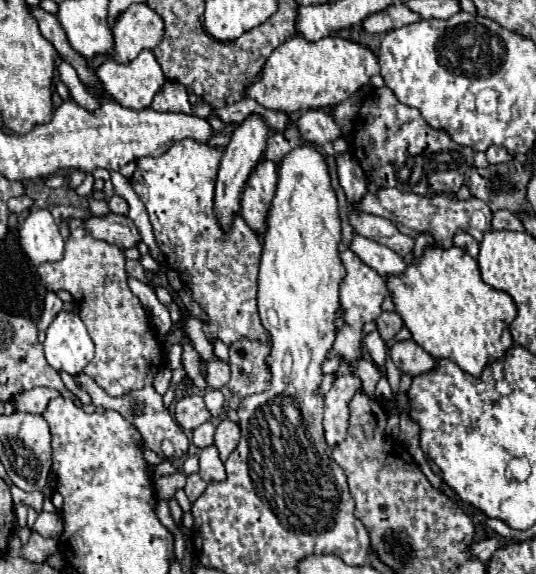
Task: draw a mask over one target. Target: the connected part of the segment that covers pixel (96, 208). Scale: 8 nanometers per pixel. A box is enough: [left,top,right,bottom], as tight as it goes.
[88,194,108,216]

